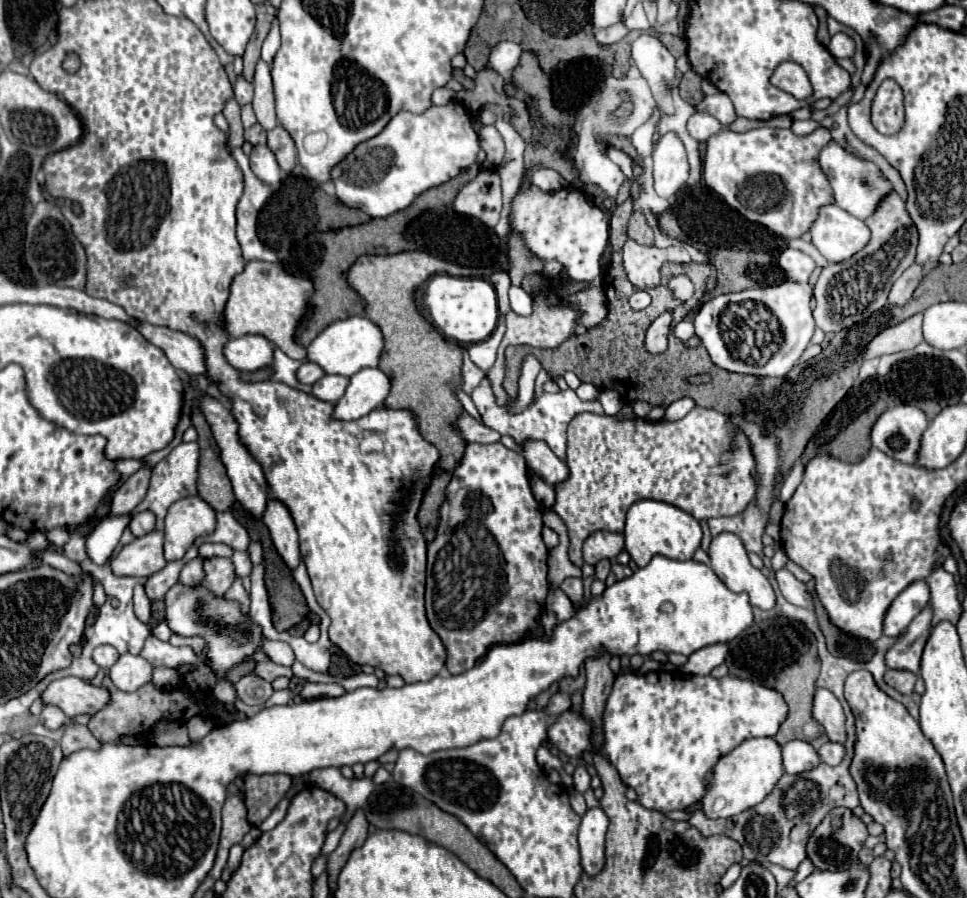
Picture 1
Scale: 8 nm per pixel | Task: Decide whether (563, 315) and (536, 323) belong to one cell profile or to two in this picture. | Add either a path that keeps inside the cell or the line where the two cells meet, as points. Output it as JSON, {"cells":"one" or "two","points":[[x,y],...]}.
{"cells":"one","points":[[535,319]]}

